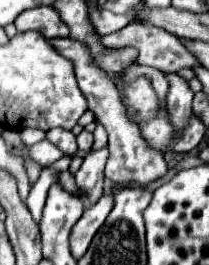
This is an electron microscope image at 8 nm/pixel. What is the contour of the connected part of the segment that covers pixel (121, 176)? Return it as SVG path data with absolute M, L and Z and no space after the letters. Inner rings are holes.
M71 37L47 39L47 43L51 47L57 47L57 51L73 63L79 89L83 91L85 99L89 101L89 107L95 113L95 117L105 125L105 129L109 133L109 163L105 167L105 177L109 177L113 183L121 183L121 185L125 185L129 181L149 185L151 181L163 177L167 173L167 163L165 163L163 155L159 151L155 151L153 147L149 147L145 143L141 131L137 129L137 125L131 123L115 85L111 83L109 75L105 75L105 71L101 71L101 67L97 67L97 63L93 61L93 57L89 53L89 47Z

